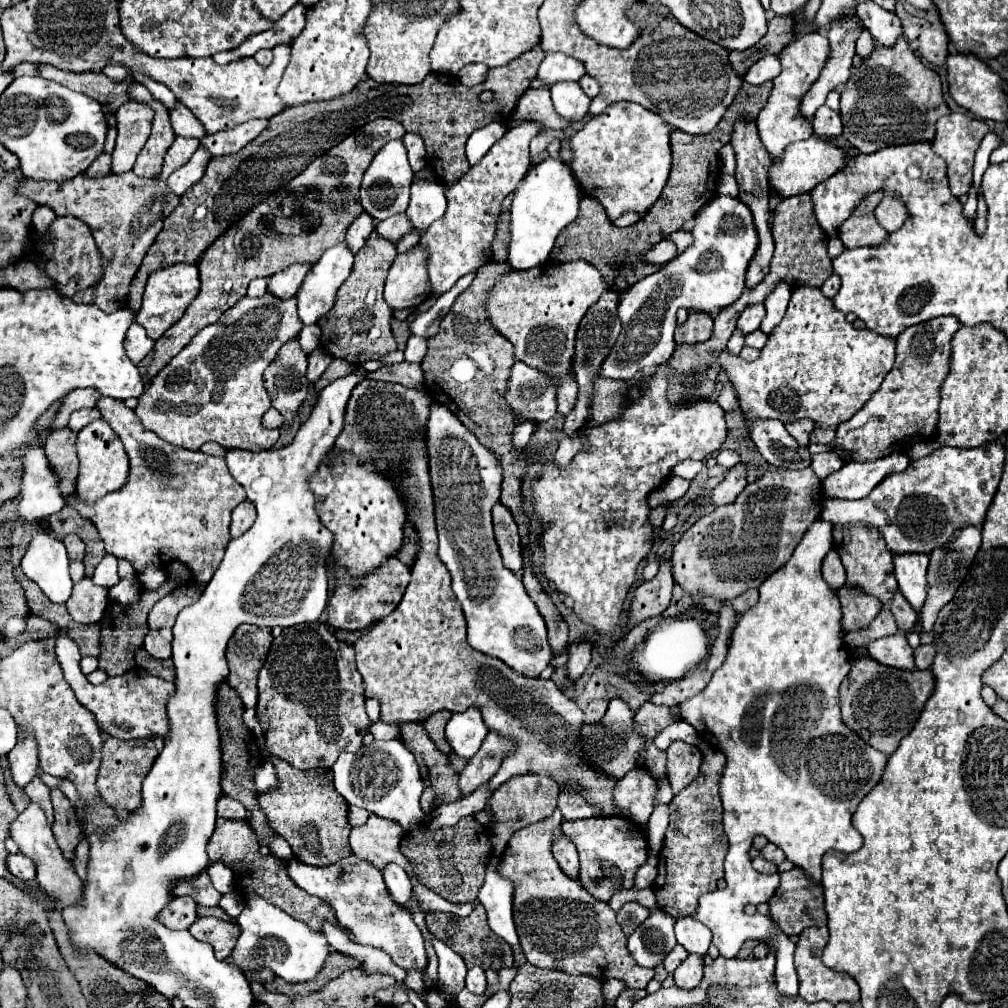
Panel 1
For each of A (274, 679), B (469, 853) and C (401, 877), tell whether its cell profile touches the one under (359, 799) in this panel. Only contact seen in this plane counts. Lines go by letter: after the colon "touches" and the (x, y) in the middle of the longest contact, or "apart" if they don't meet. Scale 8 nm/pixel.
A: touches (343, 752)
B: touches (416, 827)
C: apart

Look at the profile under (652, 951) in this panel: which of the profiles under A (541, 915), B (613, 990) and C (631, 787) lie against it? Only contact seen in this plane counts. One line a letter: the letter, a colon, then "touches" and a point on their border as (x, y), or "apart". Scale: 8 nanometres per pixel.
A: touches (634, 959)
B: apart
C: apart

